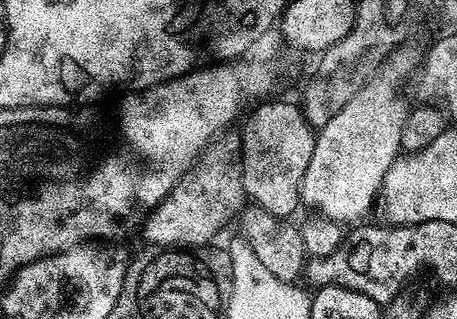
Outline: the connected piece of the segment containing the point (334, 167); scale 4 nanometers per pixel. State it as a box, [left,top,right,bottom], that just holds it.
[301,90,409,224]

